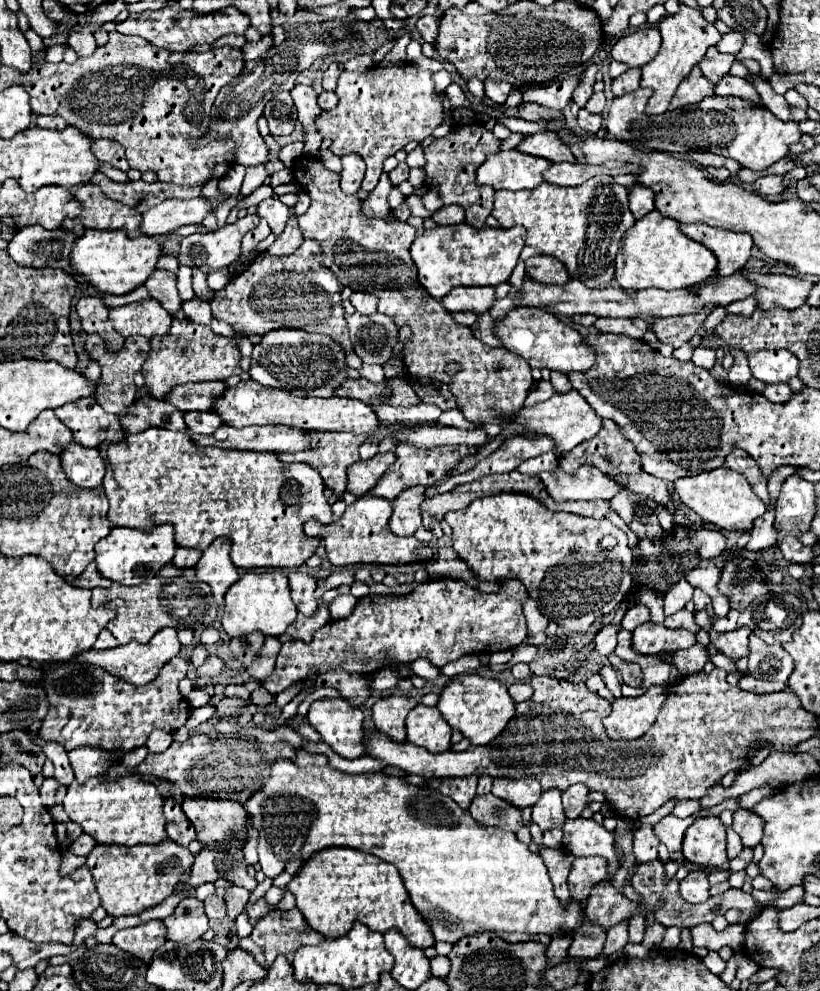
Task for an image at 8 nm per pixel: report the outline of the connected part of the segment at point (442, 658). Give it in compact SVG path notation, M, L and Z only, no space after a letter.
M436 578L430 582L422 582L414 588L412 594L408 596L376 596L368 594L358 600L354 612L348 618L342 620L330 620L324 624L318 632L314 632L310 642L284 642L282 650L276 660L276 668L272 676L263 680L263 687L271 694L276 695L298 682L304 680L308 672L330 672L336 668L344 668L348 672L374 672L376 668L384 664L410 664L418 658L428 658L434 666L444 666L452 660L458 660L464 654L472 652L494 652L494 650L512 650L520 646L526 636L526 618L522 612L522 604L528 600L528 590L518 578L508 578L500 584L498 592L486 594L480 592L478 588L472 588L464 580L454 580L454 578Z

